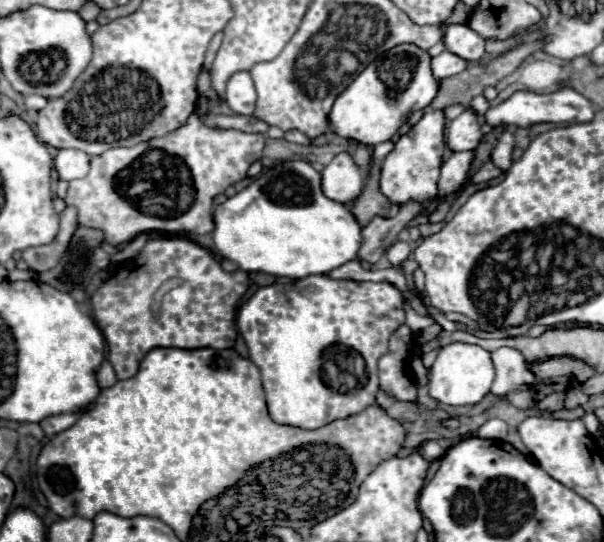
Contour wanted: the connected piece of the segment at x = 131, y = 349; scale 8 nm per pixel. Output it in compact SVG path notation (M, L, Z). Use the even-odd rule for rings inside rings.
M160 236L160 238L150 238L146 246L140 250L140 254L126 264L124 272L126 272L124 278L106 280L90 298L94 320L108 344L108 358L110 358L108 362L114 366L118 380L132 378L138 372L140 360L146 356L146 352L158 346L162 348L170 348L170 346L174 348L216 348L216 350L232 348L236 334L238 334L236 322L234 322L236 306L240 298L244 296L248 282L250 282L244 270L234 270L234 272L222 270L220 262L212 256L210 250L206 250L204 246L184 236ZM168 280L176 280L176 282L162 296L162 308L156 316L152 312L154 296L160 290L160 286L166 284Z

